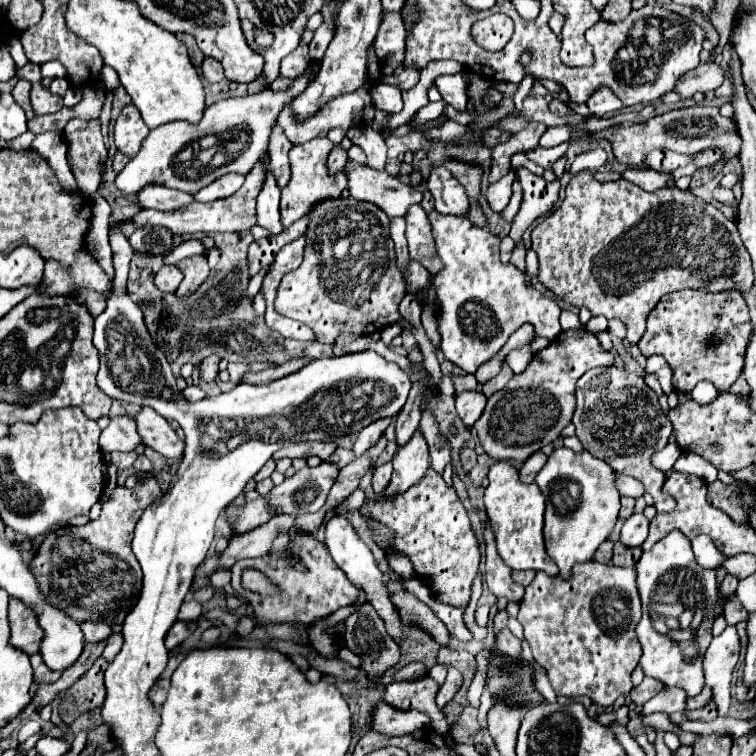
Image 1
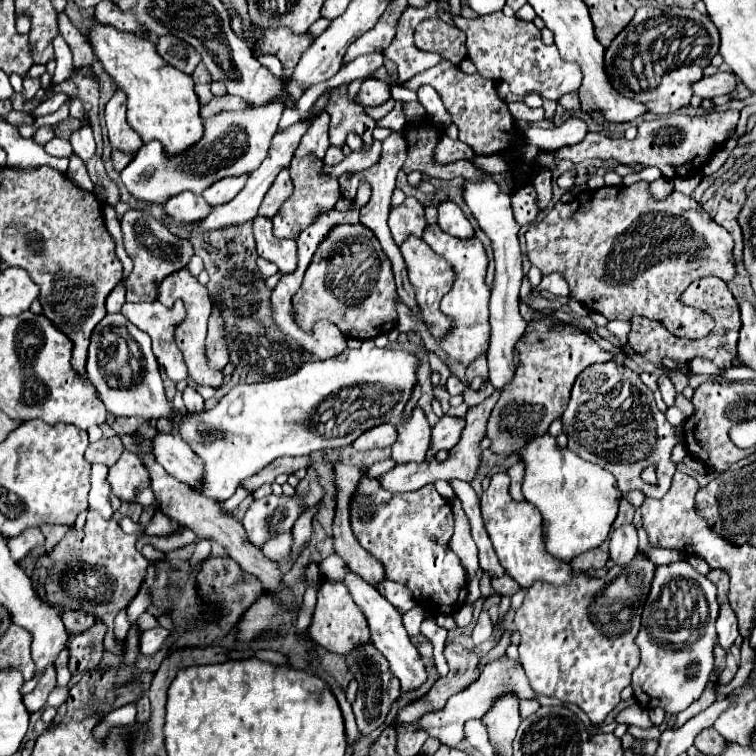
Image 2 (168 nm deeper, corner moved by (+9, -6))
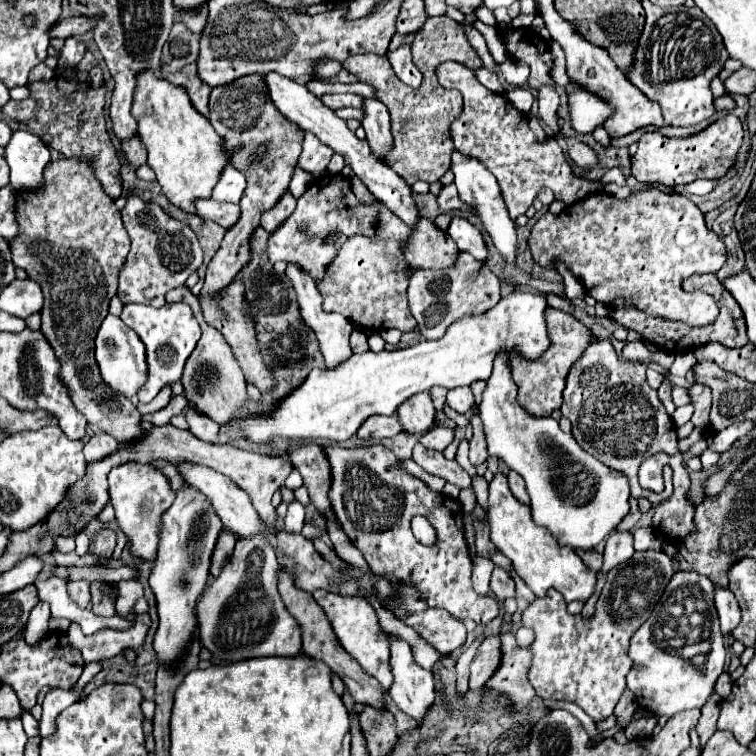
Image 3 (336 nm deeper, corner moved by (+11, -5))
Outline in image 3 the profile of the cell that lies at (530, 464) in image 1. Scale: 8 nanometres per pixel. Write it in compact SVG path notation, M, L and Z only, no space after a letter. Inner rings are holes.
M509 472L509 488L513 492L513 496L521 502L521 504L529 504L529 494L525 492L525 482L517 472Z

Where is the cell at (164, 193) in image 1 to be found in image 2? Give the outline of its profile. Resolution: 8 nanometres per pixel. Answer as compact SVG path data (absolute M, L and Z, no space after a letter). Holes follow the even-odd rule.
M183 191L167 199L161 207L165 215L177 223L195 223L207 217L211 211L211 205L207 205L207 201L201 195L193 195L191 191Z

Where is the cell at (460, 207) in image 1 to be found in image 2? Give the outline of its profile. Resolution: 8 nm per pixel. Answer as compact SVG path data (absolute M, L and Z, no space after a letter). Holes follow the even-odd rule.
M441 201L437 205L437 225L453 235L453 237L471 237L473 235L473 227L469 223L469 219L463 215L463 211L459 209L457 203L453 201Z

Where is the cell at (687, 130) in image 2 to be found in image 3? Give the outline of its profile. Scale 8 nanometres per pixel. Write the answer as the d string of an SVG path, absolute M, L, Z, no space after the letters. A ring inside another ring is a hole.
M733 114L723 116L703 132L689 138L665 138L659 132L645 132L639 142L639 150L631 160L631 174L643 184L663 184L669 188L675 188L679 184L691 184L699 178L717 180L723 178L735 166L741 140L743 126L741 120Z

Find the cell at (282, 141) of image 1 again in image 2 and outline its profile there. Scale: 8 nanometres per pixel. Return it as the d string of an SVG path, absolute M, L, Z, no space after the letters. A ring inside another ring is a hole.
M281 169L279 175L277 175L277 179L273 181L271 189L267 191L261 207L259 207L259 215L263 215L263 217L273 217L273 215L279 211L281 203L291 195L291 191L293 191L293 185L291 185L289 171L287 171L287 169Z

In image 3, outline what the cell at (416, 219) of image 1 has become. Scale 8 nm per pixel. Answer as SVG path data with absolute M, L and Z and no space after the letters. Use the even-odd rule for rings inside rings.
M461 252L457 264L447 270L413 270L409 278L409 310L419 324L421 334L427 340L437 340L445 330L459 320L463 314L479 314L497 304L501 298L499 278L487 268L487 264L477 262L467 252Z

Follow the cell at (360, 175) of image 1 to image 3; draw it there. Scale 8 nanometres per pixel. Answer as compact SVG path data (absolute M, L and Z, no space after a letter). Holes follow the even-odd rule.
M421 218L411 232L411 238L403 246L405 258L413 268L441 270L449 268L457 260L457 244L449 240L449 234L439 230L431 220Z

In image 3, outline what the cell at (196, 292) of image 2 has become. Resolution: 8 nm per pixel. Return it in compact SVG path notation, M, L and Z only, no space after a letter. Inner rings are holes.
M179 286L167 292L167 302L185 302L191 306L203 334L201 340L197 342L197 348L193 350L193 354L189 356L187 364L185 364L185 372L181 376L181 384L183 384L183 394L189 402L191 408L197 408L197 412L209 416L213 422L217 422L219 426L227 426L231 420L235 420L237 416L247 416L247 380L241 372L241 366L237 364L227 340L221 336L221 332L217 332L215 328L211 328L209 324L205 324L203 314L201 314L201 306L199 306L199 298L193 296L189 292L187 286Z

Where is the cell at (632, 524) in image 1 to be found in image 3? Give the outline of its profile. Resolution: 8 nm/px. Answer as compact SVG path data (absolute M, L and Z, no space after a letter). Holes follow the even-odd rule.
M611 532L607 538L607 544L605 544L605 552L603 552L605 562L603 562L601 572L607 574L615 566L627 562L633 554L635 554L635 550L633 550L631 532Z

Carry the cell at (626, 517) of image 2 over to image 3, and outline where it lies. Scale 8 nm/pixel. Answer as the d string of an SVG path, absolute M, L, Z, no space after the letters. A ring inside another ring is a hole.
M631 498L629 502L631 502L631 512L629 512L629 514L623 518L623 522L617 526L619 532L631 532L631 530L635 528L635 524L639 522L639 518L641 518L641 512L639 512L639 506L637 506L637 500Z

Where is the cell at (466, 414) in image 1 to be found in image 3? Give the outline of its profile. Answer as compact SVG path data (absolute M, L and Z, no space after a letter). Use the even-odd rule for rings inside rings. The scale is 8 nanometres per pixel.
M435 426L433 430L429 430L427 434L421 436L421 444L425 448L431 448L431 450L439 450L443 452L453 440L453 430L445 428L445 426Z

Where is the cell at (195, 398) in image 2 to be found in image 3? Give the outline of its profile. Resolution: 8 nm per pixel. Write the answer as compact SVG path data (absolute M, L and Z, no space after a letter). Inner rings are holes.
M185 408L185 416L189 422L189 430L193 436L205 440L205 442L217 442L219 440L219 426L209 420L205 414L199 414L195 408Z

